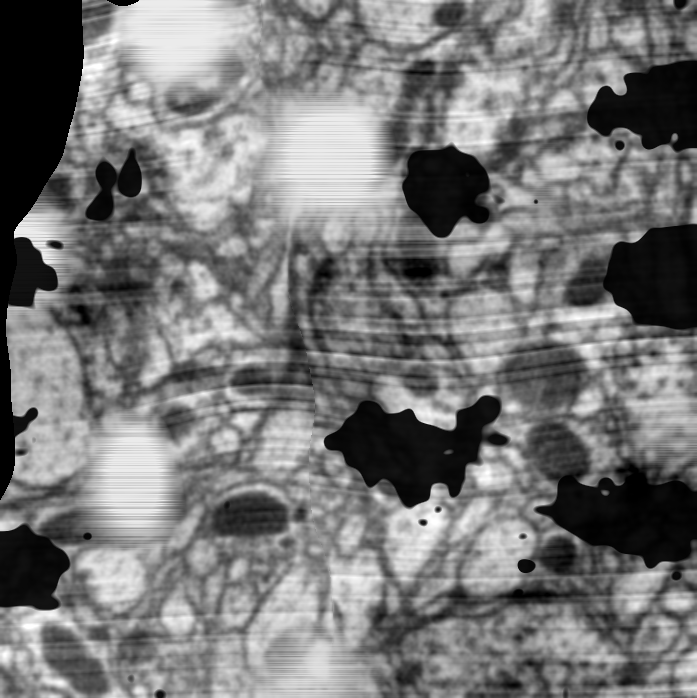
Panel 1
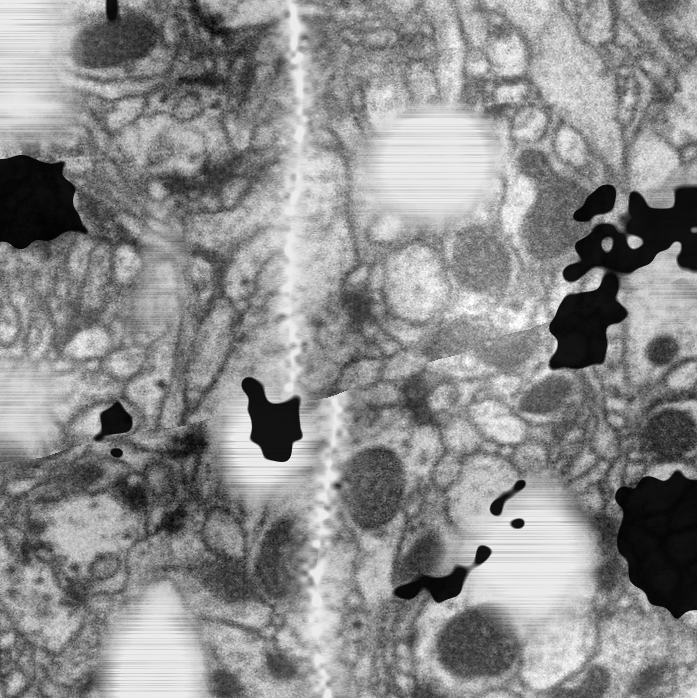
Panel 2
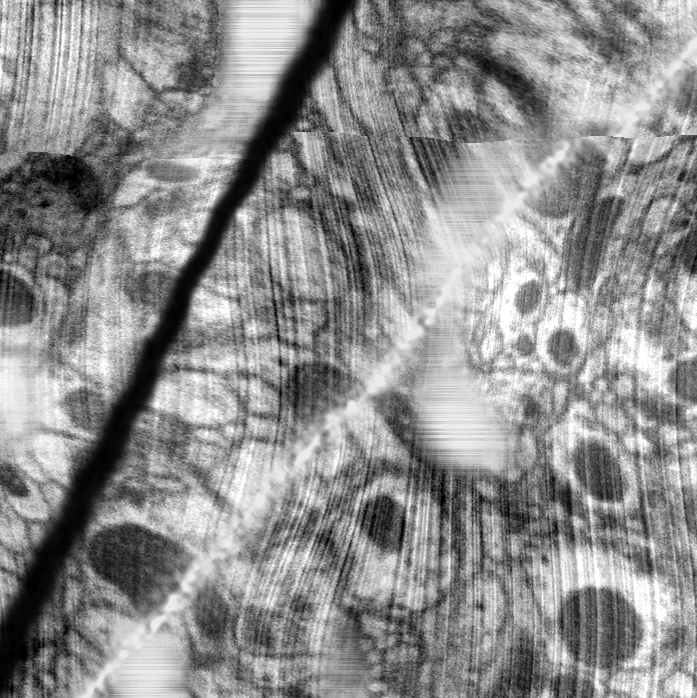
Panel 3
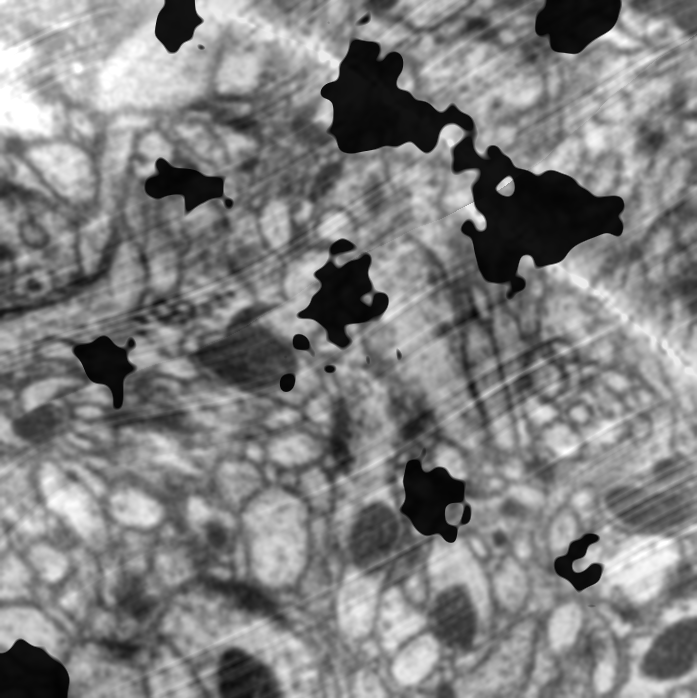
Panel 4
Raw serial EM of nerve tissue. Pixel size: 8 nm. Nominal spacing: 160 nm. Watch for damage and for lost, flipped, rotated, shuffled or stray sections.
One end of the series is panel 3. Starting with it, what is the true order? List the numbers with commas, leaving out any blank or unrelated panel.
3, 2, 4, 1

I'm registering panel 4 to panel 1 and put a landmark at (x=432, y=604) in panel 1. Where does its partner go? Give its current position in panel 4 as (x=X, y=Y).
(x=323, y=613)

